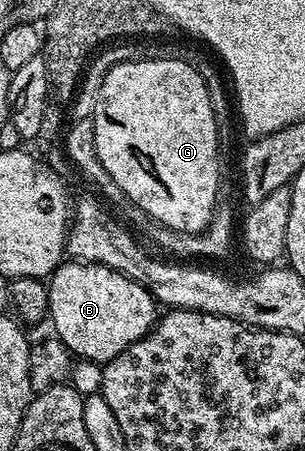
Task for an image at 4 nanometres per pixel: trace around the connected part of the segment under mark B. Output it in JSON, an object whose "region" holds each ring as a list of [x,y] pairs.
{"region":[[[64,260],[46,285],[45,304],[50,324],[55,324],[54,336],[65,343],[71,354],[84,361],[113,360],[125,347],[144,337],[157,320],[157,302],[151,292],[123,273],[92,261]]]}

